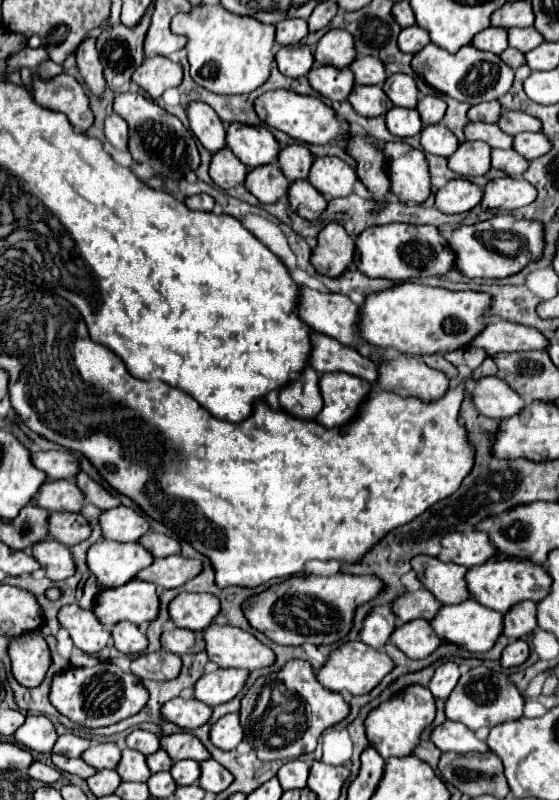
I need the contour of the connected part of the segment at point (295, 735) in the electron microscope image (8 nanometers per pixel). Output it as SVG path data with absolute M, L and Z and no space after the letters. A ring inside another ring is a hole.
M288 660L280 670L260 676L240 700L240 726L244 728L244 740L248 740L260 760L294 760L316 748L318 736L348 716L348 702L322 684L314 676L314 668L304 660Z

